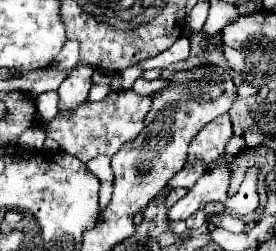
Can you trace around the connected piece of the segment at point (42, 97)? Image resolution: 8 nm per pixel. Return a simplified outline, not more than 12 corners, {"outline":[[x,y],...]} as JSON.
{"outline":[[45,92],[37,96],[37,110],[43,124],[57,114],[57,94]]}

